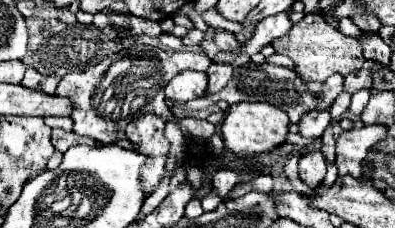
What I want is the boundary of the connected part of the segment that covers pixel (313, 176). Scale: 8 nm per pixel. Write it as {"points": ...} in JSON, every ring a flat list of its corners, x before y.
{"points":[[320,150,304,152,300,156,300,178,308,186,320,184,324,180,324,174,326,174,326,158]]}

